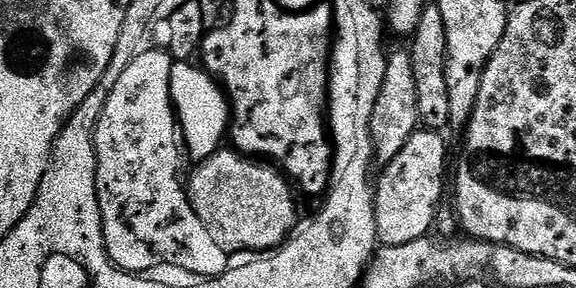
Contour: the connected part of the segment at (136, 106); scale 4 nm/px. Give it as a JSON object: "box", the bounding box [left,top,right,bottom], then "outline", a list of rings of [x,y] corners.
{"box":[96,51,196,270],"outline":[[[164,51],[137,52],[132,62],[122,71],[120,84],[110,91],[106,99],[106,107],[96,124],[96,190],[98,199],[104,201],[104,221],[108,224],[108,245],[112,245],[112,257],[116,261],[131,269],[143,269],[154,267],[156,262],[170,261],[177,265],[188,266],[188,269],[196,270],[196,219],[192,202],[189,200],[185,182],[180,182],[180,153],[182,157],[182,145],[178,140],[178,118],[175,109],[172,108],[172,96],[170,95],[170,71],[173,62],[168,61],[169,54]]]}

